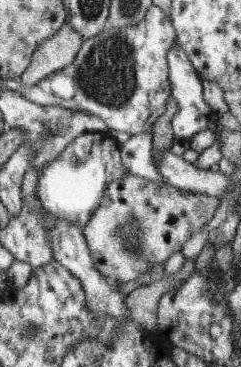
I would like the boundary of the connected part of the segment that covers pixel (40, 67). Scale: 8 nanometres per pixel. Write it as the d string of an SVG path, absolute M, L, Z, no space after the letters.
M66 24L35 51L30 66L20 76L20 80L24 84L36 85L48 75L62 71L75 62L76 55L82 50L83 41L82 34Z

